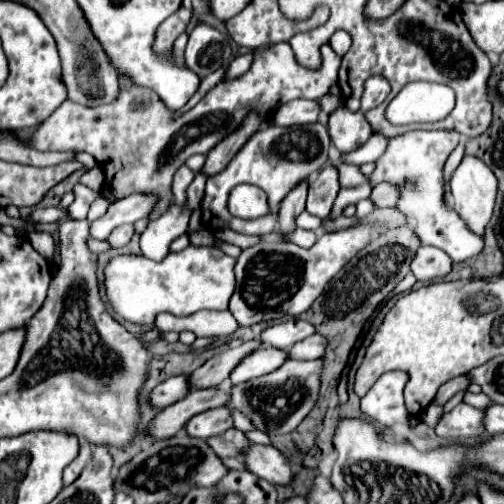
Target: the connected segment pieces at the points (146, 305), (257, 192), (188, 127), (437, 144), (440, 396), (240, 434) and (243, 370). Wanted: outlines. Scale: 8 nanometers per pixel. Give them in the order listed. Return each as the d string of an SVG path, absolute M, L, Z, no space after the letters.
M186 247L160 263L144 255L116 255L104 269L106 297L122 319L138 325L152 325L160 313L184 317L200 309L226 311L234 293L234 263L236 259L216 247Z
M236 185L230 193L230 203L228 203L230 213L244 217L244 219L256 219L268 213L268 203L266 195L260 187L256 185Z
M288 43L256 49L254 63L248 73L220 81L196 107L180 117L174 117L174 111L168 109L154 91L138 87L128 75L118 75L120 93L112 103L86 107L66 101L26 143L38 151L86 151L104 169L104 183L100 189L90 189L80 183L74 187L76 201L68 207L70 219L86 219L88 207L98 197L114 203L132 193L146 193L156 197L156 205L146 219L156 221L172 205L172 177L190 155L208 153L224 137L234 133L252 111L266 121L268 113L272 119L282 105L294 99L320 99L328 93L338 79L340 57L328 43L320 47L320 53L322 67L318 71L310 71L296 63Z
M414 131L392 137L386 153L376 161L376 169L370 175L372 183L404 183L396 207L412 219L412 227L424 245L442 249L454 263L476 257L484 247L484 241L478 235L472 235L472 231L464 227L464 221L456 215L456 211L452 211L452 207L444 203L442 167L458 143L460 135L456 135L454 131Z
M458 375L458 377L454 377L454 379L450 379L448 383L444 383L440 389L438 389L438 393L436 393L436 397L434 397L434 405L444 405L452 395L456 395L458 391L466 391L468 387L470 387L470 383L472 383L472 379L468 377L468 375Z
M231 428L220 436L211 437L208 444L220 457L243 458L245 449L251 444L244 432L236 428Z
M260 347L260 351L248 355L248 359L244 359L244 363L240 363L240 367L236 367L236 371L232 371L230 381L234 385L246 383L252 377L268 375L268 373L280 369L286 361L288 361L288 351L274 349L274 347Z

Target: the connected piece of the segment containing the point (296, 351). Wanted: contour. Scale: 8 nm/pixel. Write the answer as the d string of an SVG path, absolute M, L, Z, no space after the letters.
M320 333L310 335L308 339L296 343L290 349L290 359L320 359L326 353L326 345L328 345L328 339L324 335Z

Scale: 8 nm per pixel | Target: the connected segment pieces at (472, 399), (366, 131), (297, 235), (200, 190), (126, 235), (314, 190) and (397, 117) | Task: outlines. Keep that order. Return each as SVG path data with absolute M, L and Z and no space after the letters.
M466 391L466 395L464 395L464 403L472 405L472 407L478 407L478 409L484 409L484 407L490 407L492 405L492 401L488 397L484 397L484 393L474 395L470 391Z
M338 107L334 113L330 113L328 121L332 143L338 147L340 153L350 153L364 145L368 137L372 135L372 127L368 125L364 111L348 111L348 107Z
M296 229L290 237L288 237L290 243L296 243L300 247L312 247L316 243L316 233L314 231L304 231L304 229Z
M196 173L192 185L188 187L188 207L190 209L198 209L200 207L200 201L202 201L202 195L204 195L204 183L206 183L206 177Z
M120 225L120 227L116 227L116 229L110 233L110 237L108 237L106 241L110 243L112 249L120 249L120 247L124 247L124 245L130 241L132 233L134 233L134 227L132 227L132 225Z
M334 165L324 167L316 179L309 183L308 196L306 200L306 211L310 214L326 219L330 215L332 203L338 195L338 169Z
M416 81L408 83L388 105L386 117L392 125L416 121L440 121L456 105L456 95L448 85Z

